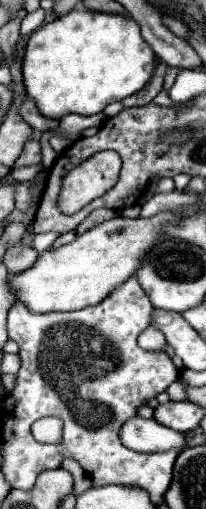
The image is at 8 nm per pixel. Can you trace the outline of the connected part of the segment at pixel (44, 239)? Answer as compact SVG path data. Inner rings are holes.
M52 232L50 234L36 234L34 242L32 242L32 248L38 250L38 252L44 252L54 244L54 240L56 240L56 234L52 234Z

